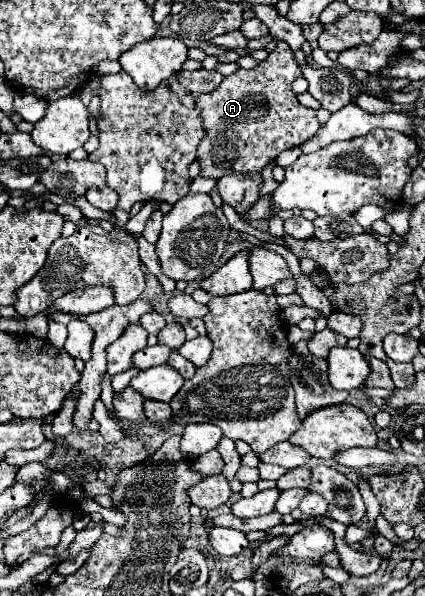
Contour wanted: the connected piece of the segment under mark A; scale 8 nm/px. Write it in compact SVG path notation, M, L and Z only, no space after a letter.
M279 40L275 50L255 68L239 68L225 76L213 94L205 94L197 100L207 130L197 150L201 176L219 180L235 172L261 172L279 152L305 144L317 132L319 122L315 110L301 106L291 90L297 76L301 76L301 66L289 44Z

